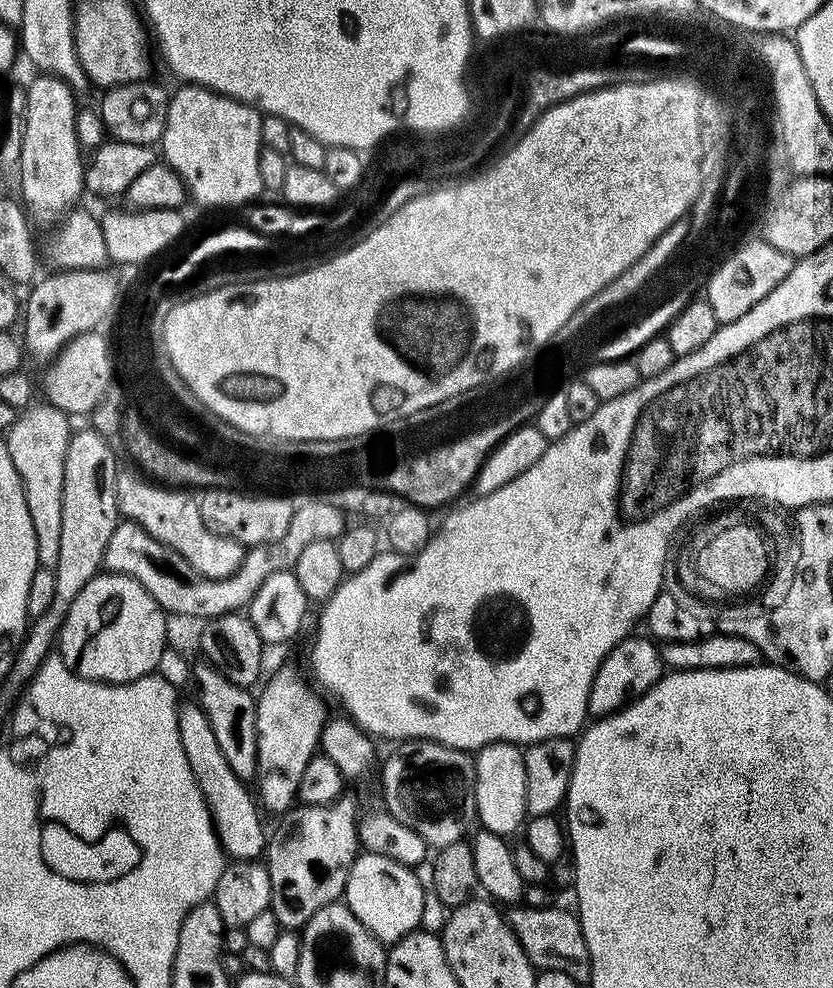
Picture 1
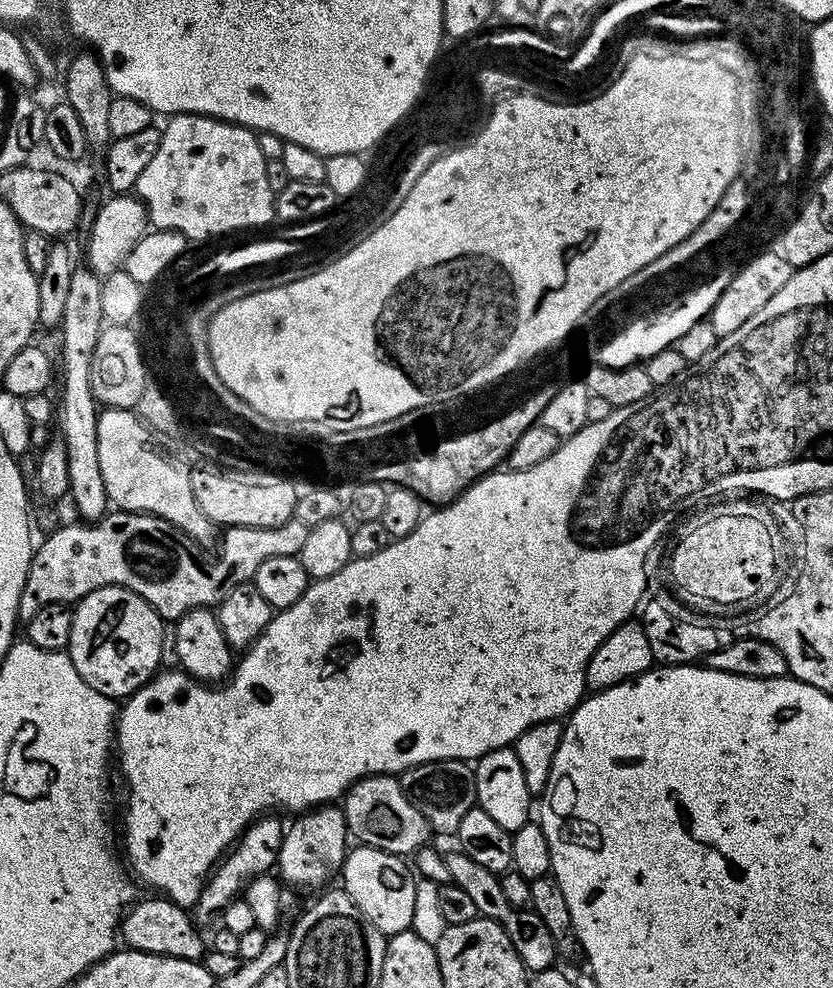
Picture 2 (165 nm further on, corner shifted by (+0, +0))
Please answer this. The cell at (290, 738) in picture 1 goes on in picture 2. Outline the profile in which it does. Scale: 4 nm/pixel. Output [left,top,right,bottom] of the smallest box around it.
[194,814,285,925]

